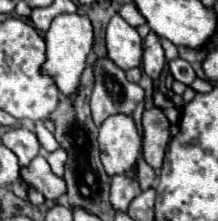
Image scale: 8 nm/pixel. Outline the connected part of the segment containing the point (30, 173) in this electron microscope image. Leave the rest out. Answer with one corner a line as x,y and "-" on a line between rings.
36,156
28,166
20,168
20,178
26,188
38,190
46,200
58,200
66,190
64,180
50,172
50,166
44,156

